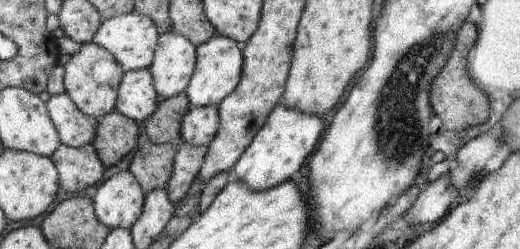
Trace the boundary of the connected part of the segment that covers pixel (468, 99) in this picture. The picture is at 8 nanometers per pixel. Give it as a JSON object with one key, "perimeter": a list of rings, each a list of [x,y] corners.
{"perimeter":[[[464,22],[464,25],[457,31],[456,41],[446,65],[442,67],[442,71],[432,82],[429,91],[429,101],[433,113],[442,119],[443,127],[450,132],[461,132],[468,127],[482,125],[488,121],[490,115],[488,95],[474,85],[474,81],[470,79],[468,69],[466,69],[468,52],[474,47],[478,34],[479,27],[472,22]]]}

